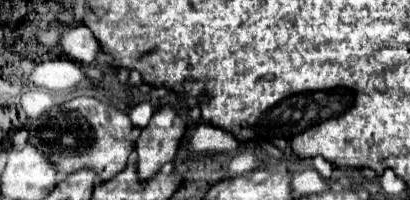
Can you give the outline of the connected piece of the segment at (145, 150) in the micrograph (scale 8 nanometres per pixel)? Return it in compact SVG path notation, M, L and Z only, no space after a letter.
M170 106L160 108L134 142L134 152L138 156L136 172L140 180L150 180L166 162L174 160L182 136L184 120Z

